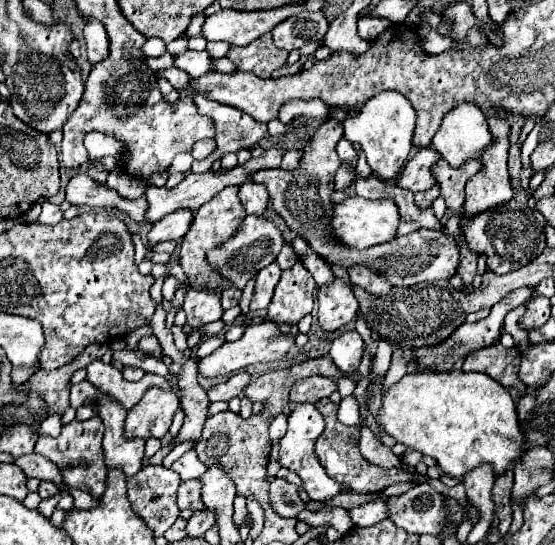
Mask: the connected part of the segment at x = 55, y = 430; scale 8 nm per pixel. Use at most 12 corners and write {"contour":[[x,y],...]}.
{"contour":[[54,414],[40,424],[37,434],[59,436],[61,415]]}

